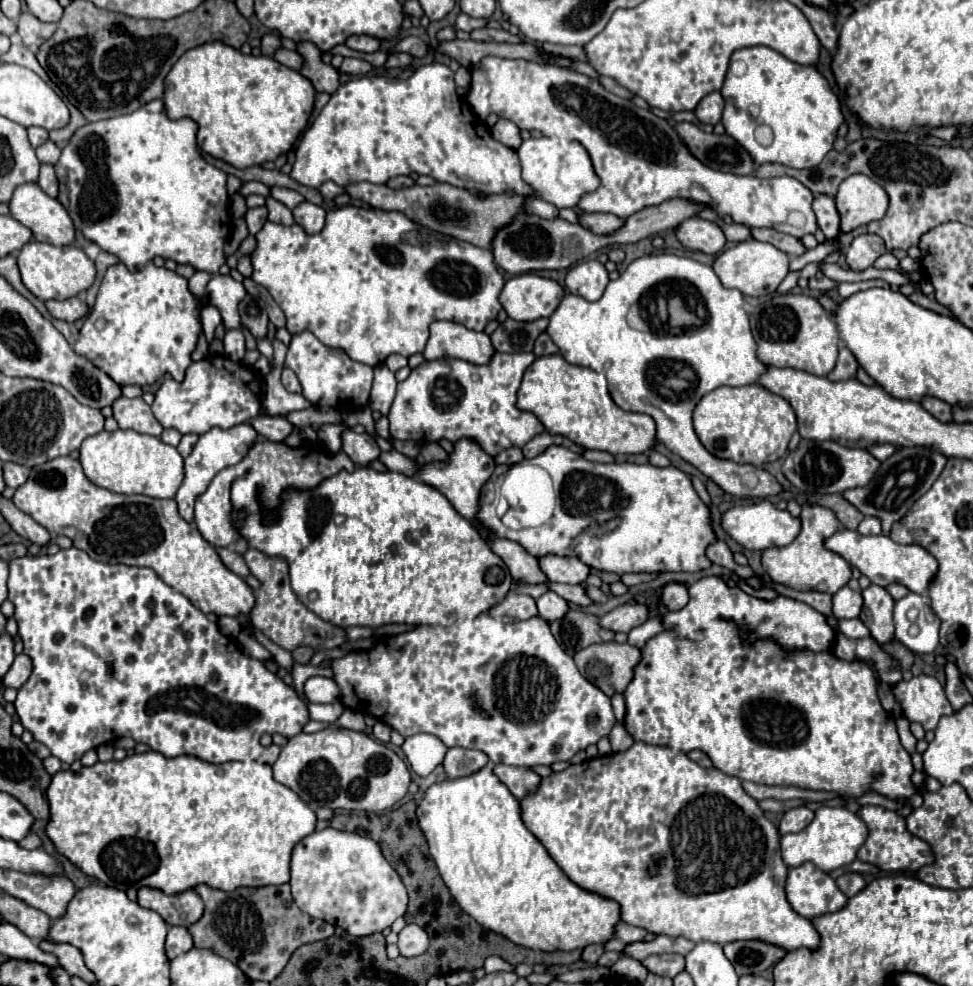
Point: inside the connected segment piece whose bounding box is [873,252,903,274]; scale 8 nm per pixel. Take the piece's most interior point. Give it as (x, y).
(887, 260)

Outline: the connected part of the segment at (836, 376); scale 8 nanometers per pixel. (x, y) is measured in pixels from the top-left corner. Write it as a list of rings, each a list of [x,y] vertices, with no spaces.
[[[841,346],[841,348],[839,348],[837,364],[835,364],[835,368],[827,374],[827,378],[829,378],[829,380],[849,380],[849,378],[855,376],[857,368],[859,368],[859,364],[857,364],[853,352],[851,352],[849,348]]]

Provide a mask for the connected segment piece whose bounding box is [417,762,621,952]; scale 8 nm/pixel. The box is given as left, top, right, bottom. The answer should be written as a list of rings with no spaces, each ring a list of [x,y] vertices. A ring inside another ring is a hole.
[[[489,762],[485,768],[467,778],[433,784],[417,808],[419,826],[429,842],[431,856],[455,902],[483,928],[531,950],[575,950],[613,940],[613,932],[621,922],[621,906],[615,900],[589,892],[567,878],[543,844],[525,828],[519,816],[519,802],[499,782],[491,768],[493,764]]]

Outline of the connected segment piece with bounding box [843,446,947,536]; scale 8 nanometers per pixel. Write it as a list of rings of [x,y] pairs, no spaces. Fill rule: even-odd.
[[[899,448],[899,452],[895,452],[881,464],[875,478],[867,486],[847,490],[843,496],[865,516],[879,518],[883,524],[883,534],[889,536],[891,526],[901,520],[901,516],[905,516],[905,512],[909,512],[909,508],[933,486],[945,464],[947,458],[939,452],[933,452],[931,448]]]

